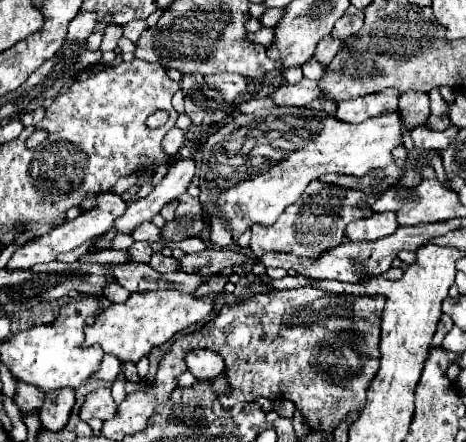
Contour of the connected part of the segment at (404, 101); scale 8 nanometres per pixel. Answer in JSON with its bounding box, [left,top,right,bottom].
[398,93,430,149]

